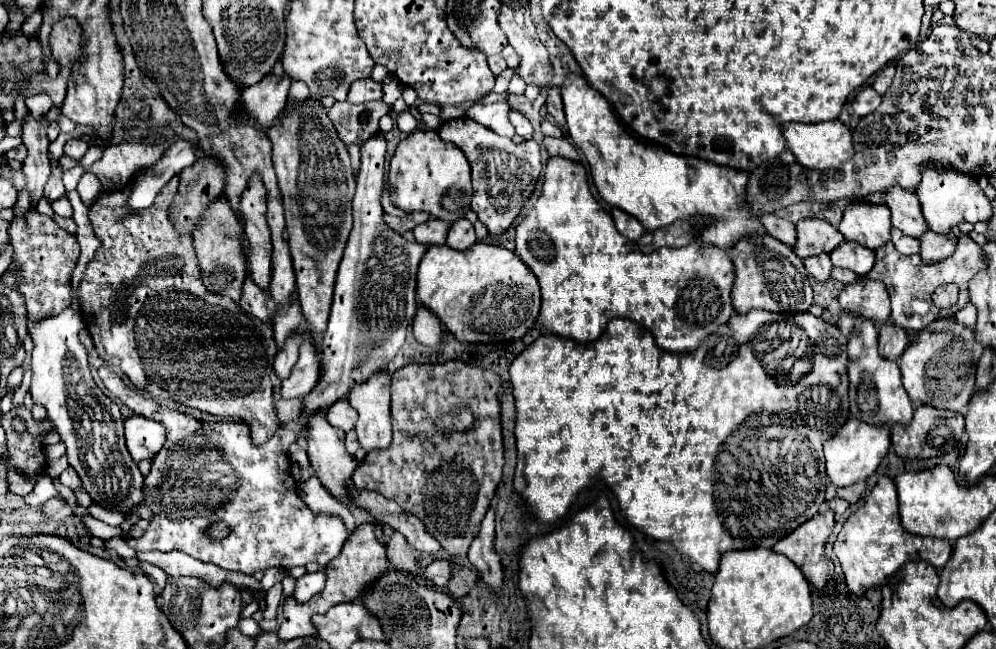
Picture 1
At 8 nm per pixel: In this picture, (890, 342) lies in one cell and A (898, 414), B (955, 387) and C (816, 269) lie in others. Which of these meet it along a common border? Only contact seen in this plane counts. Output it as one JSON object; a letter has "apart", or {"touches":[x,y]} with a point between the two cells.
{"A":{"touches":[878,350]},"B":{"touches":[902,352]},"C":"apart"}

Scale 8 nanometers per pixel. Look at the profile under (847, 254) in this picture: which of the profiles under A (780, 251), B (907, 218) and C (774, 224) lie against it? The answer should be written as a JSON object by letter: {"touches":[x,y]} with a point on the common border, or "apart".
{"A":"apart","B":"apart","C":"apart"}

